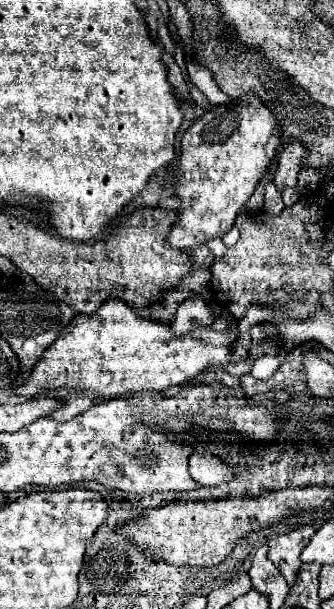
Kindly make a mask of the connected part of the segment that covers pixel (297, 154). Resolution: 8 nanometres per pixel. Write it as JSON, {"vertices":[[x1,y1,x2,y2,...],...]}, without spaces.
{"vertices":[[292,140,278,158,278,170,274,174,274,184,276,186,290,186,296,188,298,184,298,174,302,170,302,160,306,158,306,148,298,140]]}

